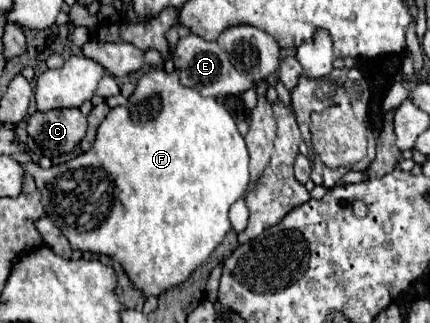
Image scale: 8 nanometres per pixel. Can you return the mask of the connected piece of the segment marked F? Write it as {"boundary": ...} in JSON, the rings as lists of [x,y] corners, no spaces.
{"boundary":[[[159,67],[147,71],[139,79],[133,95],[129,97],[129,107],[115,107],[115,109],[109,111],[105,121],[99,125],[97,139],[95,139],[91,151],[81,153],[79,157],[75,157],[67,163],[61,163],[61,165],[53,165],[49,169],[41,169],[37,163],[25,163],[23,169],[25,169],[25,173],[35,175],[35,183],[41,191],[41,195],[43,195],[41,201],[43,201],[43,207],[47,211],[47,217],[51,217],[53,223],[61,229],[61,233],[67,237],[71,247],[79,249],[79,251],[103,253],[103,255],[109,255],[111,259],[119,261],[123,265],[123,269],[127,271],[127,275],[131,277],[133,285],[139,287],[147,297],[149,295],[159,295],[159,293],[183,283],[213,253],[213,249],[223,241],[223,237],[231,229],[231,223],[227,219],[229,207],[237,199],[245,197],[245,193],[249,191],[249,183],[251,183],[249,153],[247,153],[247,147],[245,147],[245,139],[239,135],[237,123],[235,123],[233,115],[229,113],[229,109],[223,103],[219,103],[215,97],[203,97],[195,89],[185,87],[179,81],[179,71],[177,69],[173,73],[167,73],[165,69],[159,69]]]}

